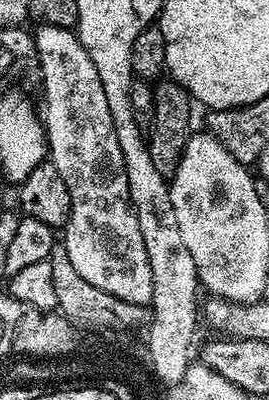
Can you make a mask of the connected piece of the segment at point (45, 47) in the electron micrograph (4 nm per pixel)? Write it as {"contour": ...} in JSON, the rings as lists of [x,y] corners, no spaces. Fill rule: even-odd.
{"contour":[[[40,24],[39,30],[34,30],[35,57],[39,61],[39,73],[43,76],[43,101],[47,106],[42,106],[41,120],[47,131],[47,147],[49,150],[49,163],[57,167],[61,179],[65,179],[65,187],[69,187],[71,200],[71,215],[61,233],[61,245],[69,255],[69,263],[77,270],[77,275],[82,275],[93,287],[105,290],[109,295],[121,299],[125,303],[137,303],[150,306],[153,299],[153,271],[149,271],[149,255],[145,255],[145,239],[141,239],[141,226],[137,223],[135,209],[129,199],[129,179],[125,175],[125,159],[121,155],[121,143],[117,143],[117,131],[113,127],[113,115],[109,115],[109,103],[105,103],[105,90],[101,87],[101,75],[97,75],[97,67],[93,67],[93,59],[89,59],[89,51],[79,42],[79,35],[75,29],[53,27]]]}

